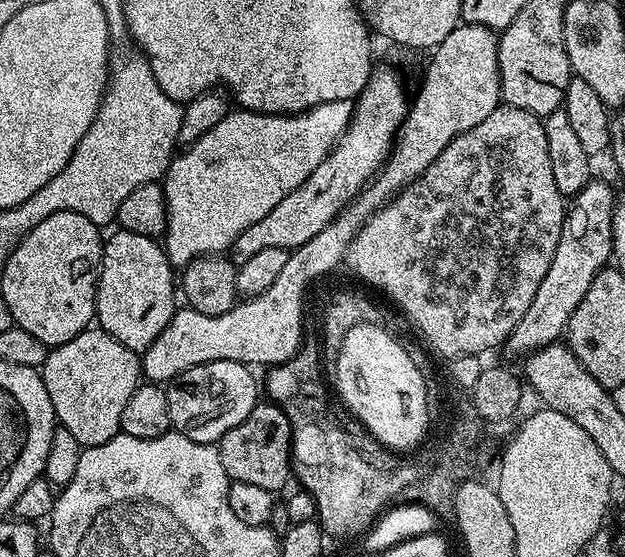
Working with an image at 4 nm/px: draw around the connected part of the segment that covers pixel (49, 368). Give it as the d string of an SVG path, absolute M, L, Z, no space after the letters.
M88 327L48 352L41 370L56 422L80 447L100 445L120 433L121 411L141 383L141 357L104 329Z

